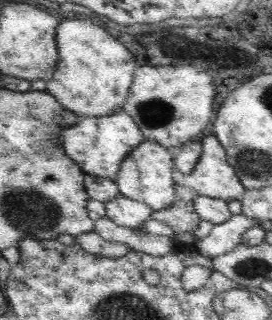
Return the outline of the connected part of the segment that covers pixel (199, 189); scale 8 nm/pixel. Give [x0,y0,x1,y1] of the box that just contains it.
[183,135,247,202]

